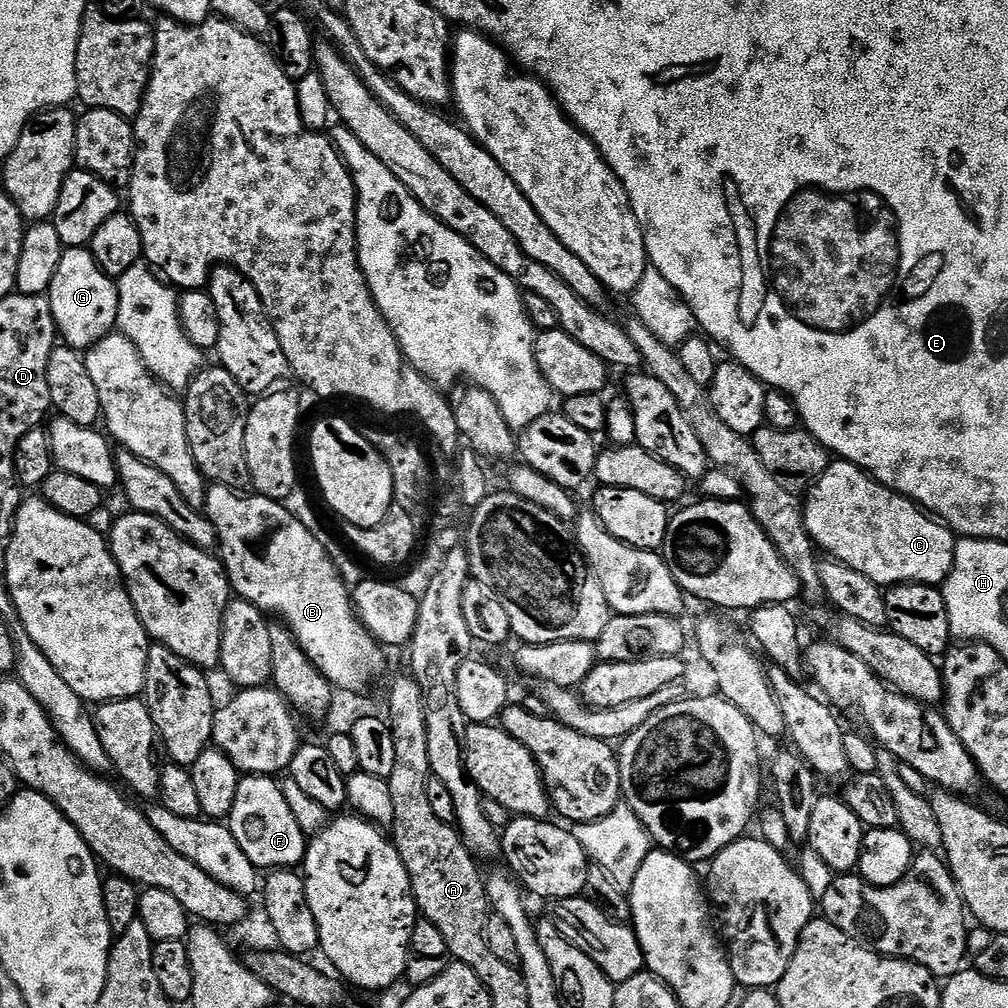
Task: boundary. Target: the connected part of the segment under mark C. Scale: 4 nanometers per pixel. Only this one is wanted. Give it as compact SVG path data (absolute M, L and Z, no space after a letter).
M833 459L826 474L818 478L803 501L804 521L812 543L825 557L840 560L850 570L866 574L870 582L881 586L893 584L935 584L943 585L954 566L957 537L951 528L929 513L921 510L907 496L900 496L890 491L884 484L879 484L864 469L848 460Z

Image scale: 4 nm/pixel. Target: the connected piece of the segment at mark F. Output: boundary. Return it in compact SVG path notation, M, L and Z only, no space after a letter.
M241 775L238 794L234 798L232 813L226 817L226 823L238 846L242 846L246 858L254 862L257 870L296 870L303 865L310 840L302 826L298 826L279 779Z

